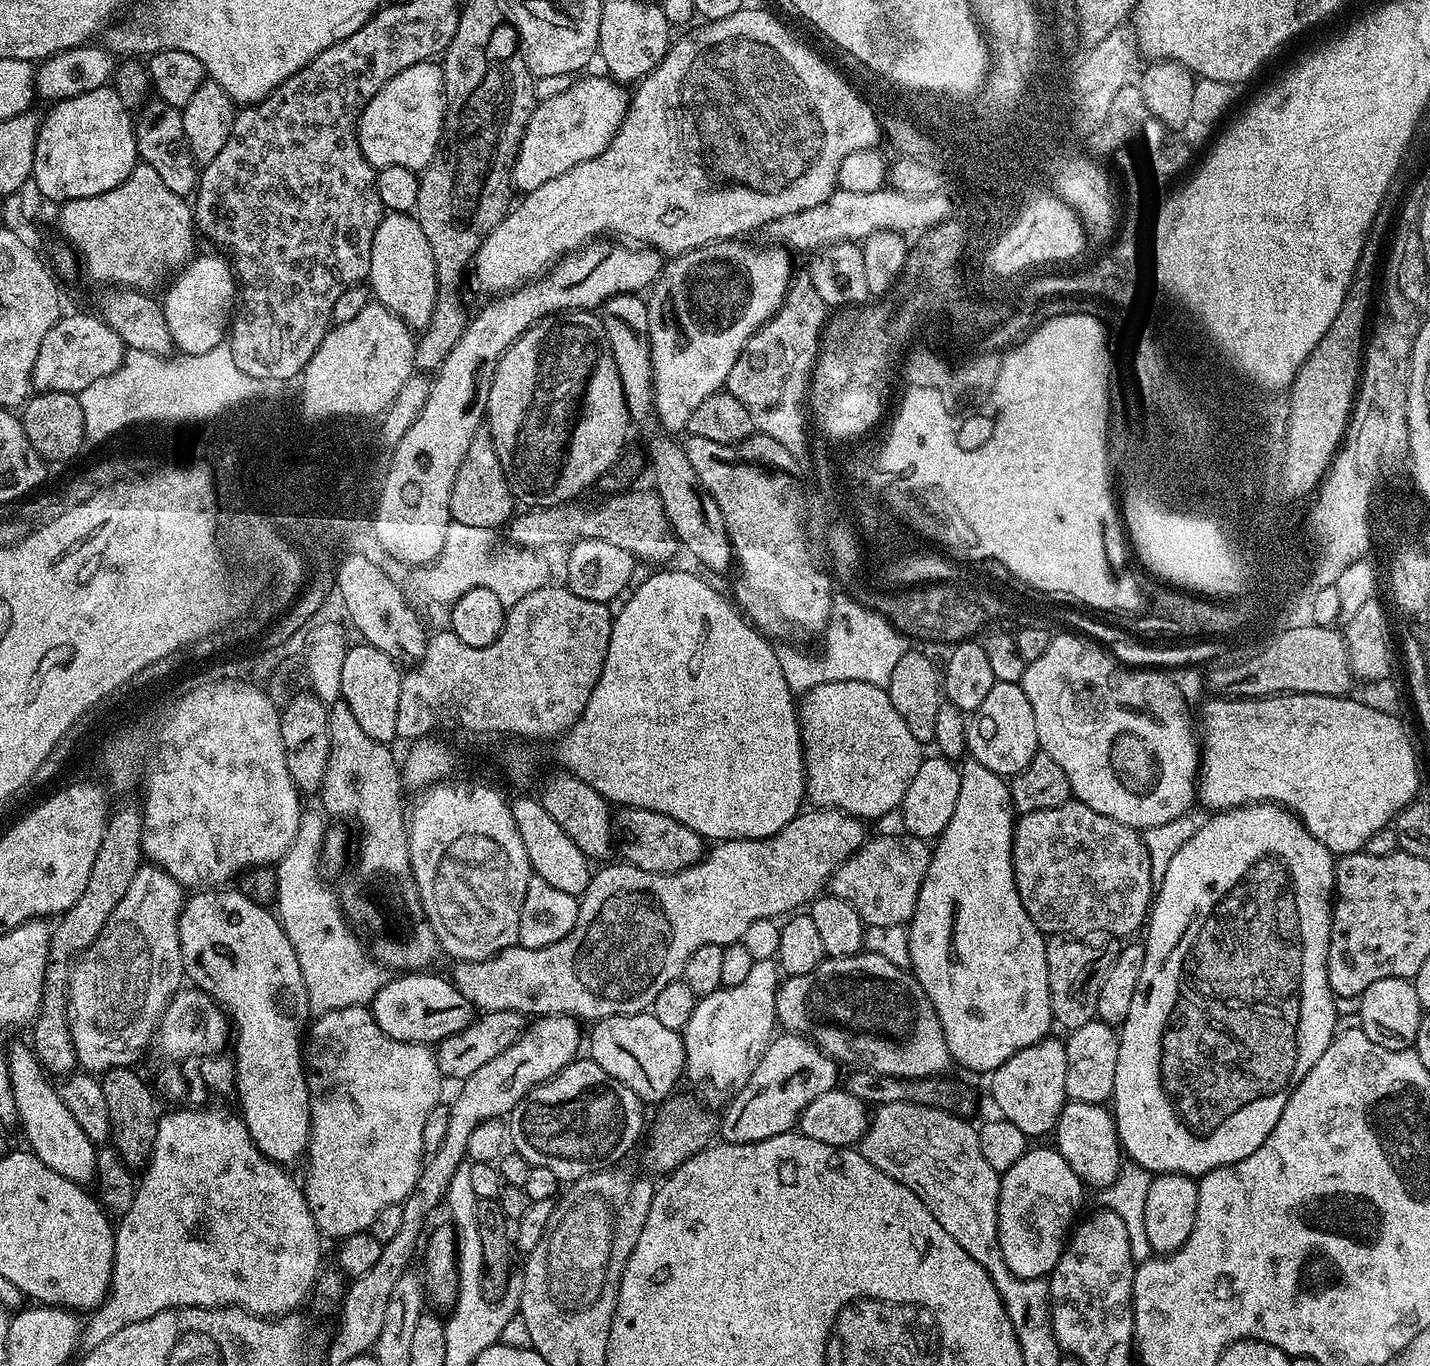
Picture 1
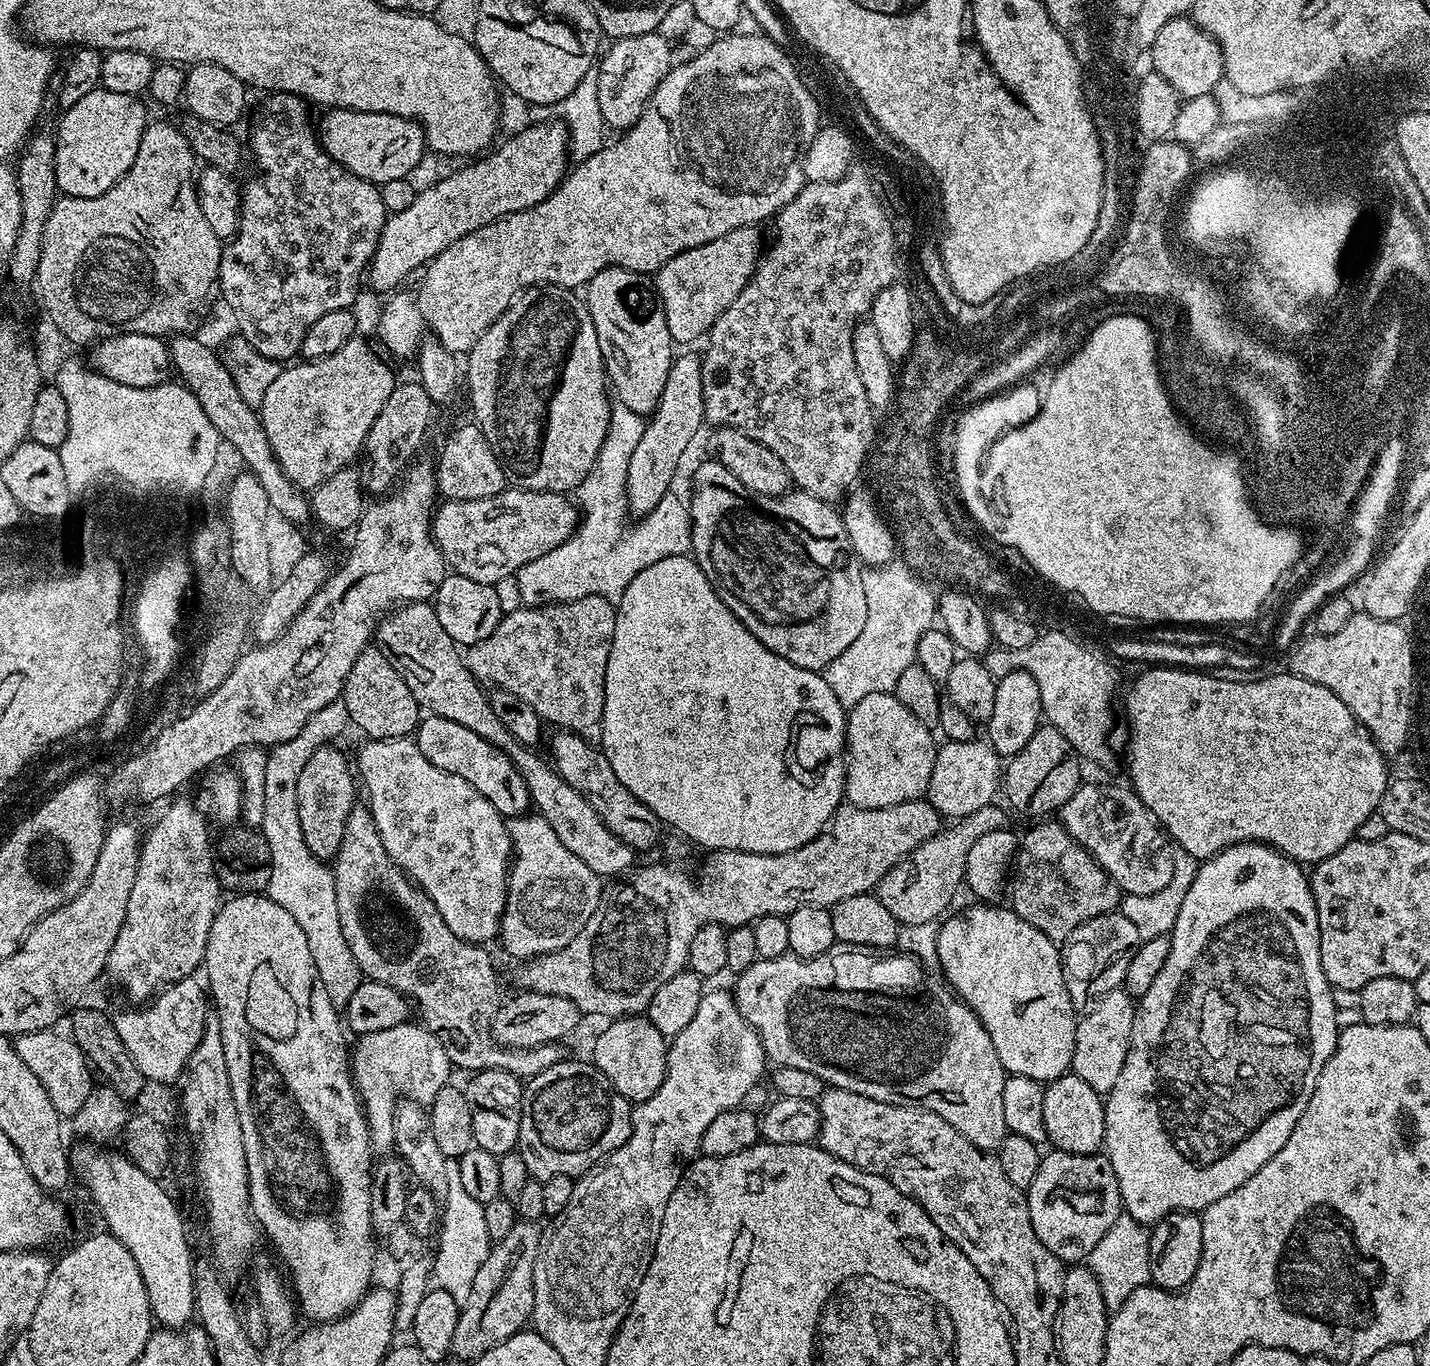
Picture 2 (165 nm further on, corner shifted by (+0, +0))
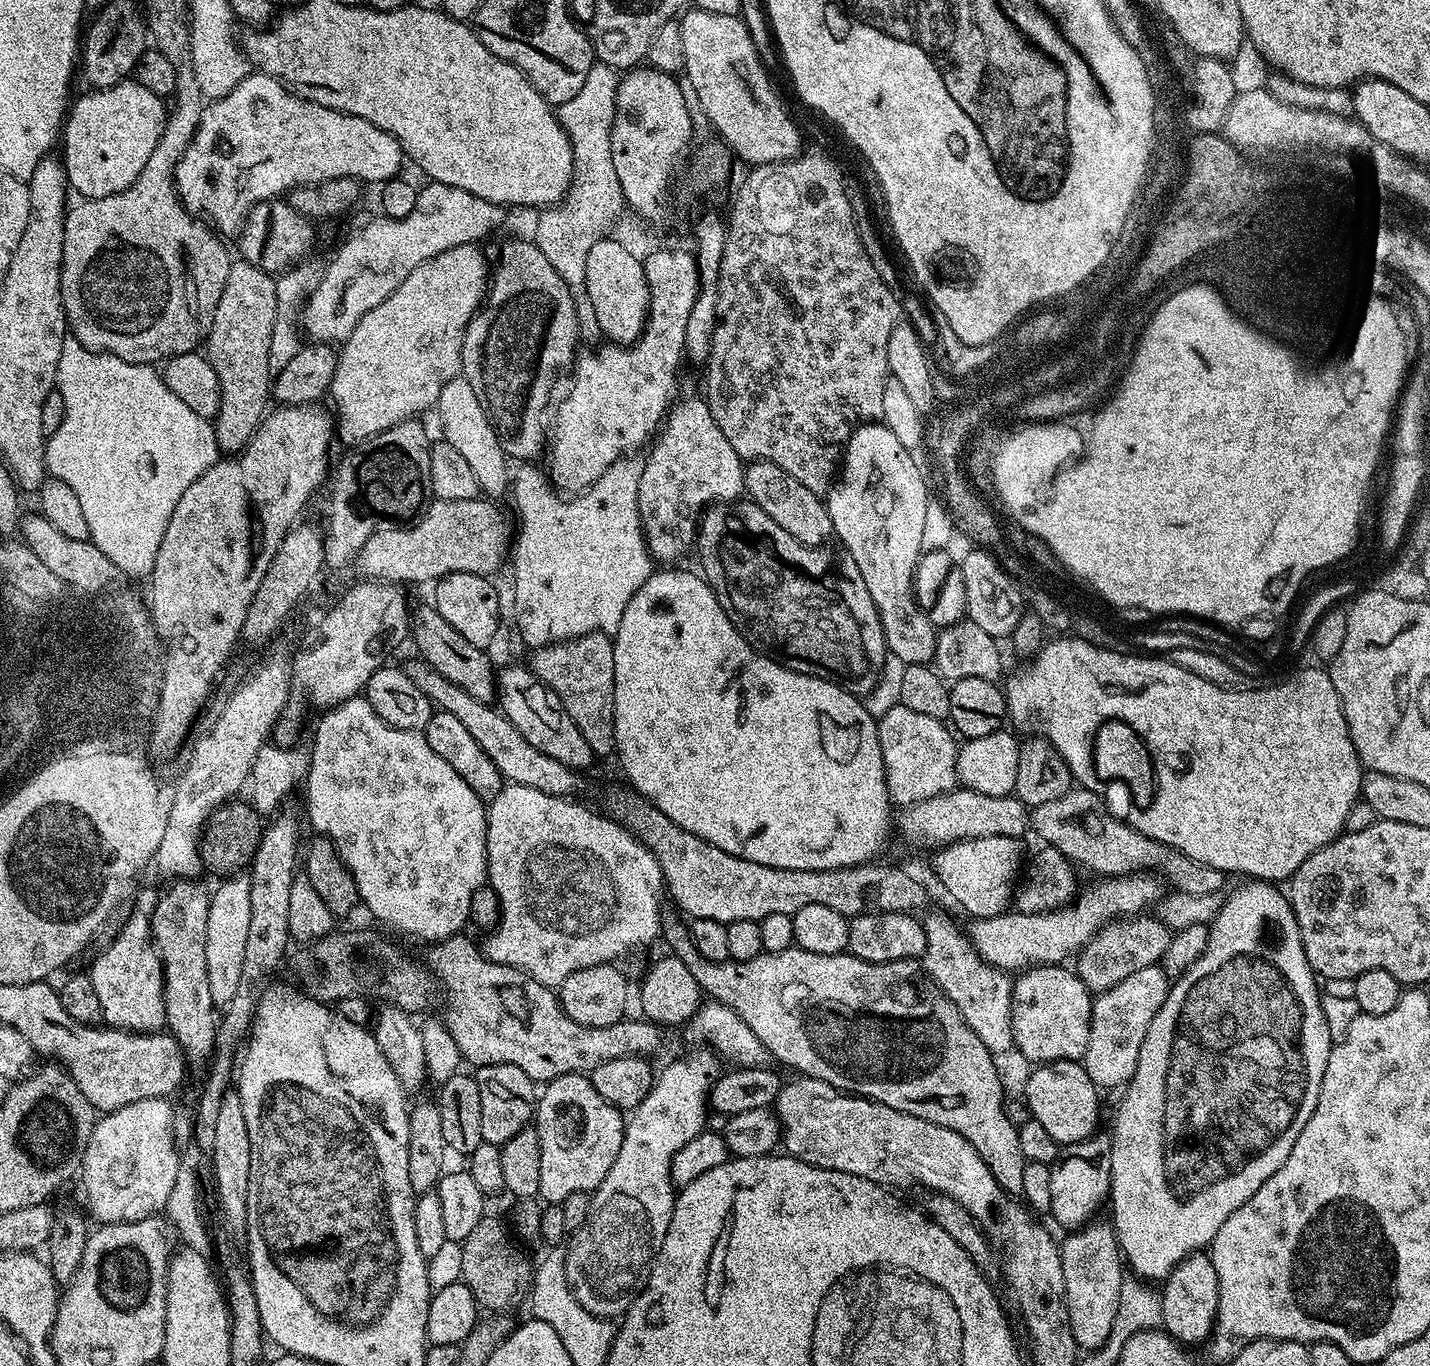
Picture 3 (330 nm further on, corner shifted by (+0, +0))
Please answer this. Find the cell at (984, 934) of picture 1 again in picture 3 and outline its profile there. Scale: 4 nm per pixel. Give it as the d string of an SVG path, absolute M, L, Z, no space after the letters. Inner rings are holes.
M1041 964L1029 968L1014 980L1012 994L1012 1029L1014 1030L1014 1048L1028 1060L1036 1060L1037 1065L1050 1060L1079 1061L1086 1050L1086 1042L1090 1042L1090 1018L1094 996L1088 987L1081 982L1071 967L1059 964Z

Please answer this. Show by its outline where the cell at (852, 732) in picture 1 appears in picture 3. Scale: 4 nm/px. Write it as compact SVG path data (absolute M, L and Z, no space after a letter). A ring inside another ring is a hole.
M898 703L890 710L886 710L884 716L879 717L876 729L878 742L882 746L888 799L893 805L917 804L957 787L958 740L953 729L944 720L930 718L930 714L918 714L918 710L910 710L904 704Z

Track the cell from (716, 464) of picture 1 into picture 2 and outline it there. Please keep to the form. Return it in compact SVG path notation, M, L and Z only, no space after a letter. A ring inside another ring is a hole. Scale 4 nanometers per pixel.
M708 458L697 466L696 473L692 476L690 511L692 519L691 555L697 566L706 574L710 586L714 586L720 601L739 618L742 626L746 626L746 630L750 630L750 634L754 634L754 638L758 638L758 642L762 642L762 646L766 646L774 654L786 658L786 662L794 662L794 666L802 666L811 672L820 672L828 668L830 662L834 662L834 658L838 658L838 654L842 654L842 650L846 650L846 646L850 646L850 642L854 642L854 638L858 638L858 634L862 634L862 626L866 626L866 590L862 590L861 569L859 567L848 568L848 556L850 557L848 531L844 525L843 515L833 505L828 504L825 500L814 498L809 492L799 490L789 490L783 496L757 496L749 488L742 486L742 482L738 482L738 478L734 478L734 474L730 474L730 470L726 470L726 466L722 466L714 458Z

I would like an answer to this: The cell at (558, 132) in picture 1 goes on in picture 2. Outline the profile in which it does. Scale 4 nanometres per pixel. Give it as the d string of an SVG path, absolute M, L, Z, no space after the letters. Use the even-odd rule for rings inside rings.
M545 118L539 122L529 123L529 125L529 128L522 129L517 136L510 137L501 148L493 147L487 154L465 163L468 164L465 168L460 168L457 172L442 177L437 184L432 184L429 188L421 187L411 206L406 206L406 210L389 215L380 235L378 250L366 273L367 283L372 283L374 291L388 294L399 289L403 285L400 283L416 267L419 269L421 266L427 265L429 260L442 254L442 250L446 250L446 246L450 246L454 241L460 240L466 234L494 222L498 218L538 206L538 202L545 200L559 186L570 164L568 127L564 125L563 120L555 118Z

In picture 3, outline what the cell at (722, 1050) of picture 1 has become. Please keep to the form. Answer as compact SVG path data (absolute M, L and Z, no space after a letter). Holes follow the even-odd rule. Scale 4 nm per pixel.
M711 1050L703 1051L692 1052L689 1056L666 1065L661 1072L659 1069L646 1098L642 1098L639 1106L631 1109L627 1117L618 1158L614 1158L614 1166L610 1166L606 1178L602 1178L596 1191L591 1193L590 1214L586 1222L582 1227L575 1229L576 1240L567 1241L566 1282L569 1283L574 1298L592 1315L603 1318L623 1317L628 1307L636 1300L636 1295L644 1287L646 1283L644 1275L651 1269L652 1261L655 1260L666 1238L666 1230L670 1226L678 1191L676 1185L672 1183L670 1162L674 1162L674 1154L682 1150L682 1146L686 1146L690 1138L705 1131L704 1119L710 1115L709 1096L722 1073L721 1057Z

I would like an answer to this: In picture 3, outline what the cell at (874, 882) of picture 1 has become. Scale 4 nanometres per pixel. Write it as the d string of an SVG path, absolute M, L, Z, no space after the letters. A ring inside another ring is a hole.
M1074 786L1062 794L1062 798L1054 798L1054 802L1042 802L1042 806L1031 809L1030 828L1044 839L1043 843L1047 847L1056 848L1073 865L1081 869L1089 868L1097 872L1095 875L1100 878L1131 876L1134 872L1159 874L1165 881L1168 879L1177 892L1211 896L1221 891L1219 888L1226 880L1225 873L1214 866L1199 864L1177 848L1166 846L1154 838L1146 838L1146 834L1134 830L1124 820L1111 816L1100 793L1090 788Z

